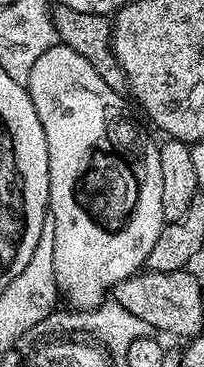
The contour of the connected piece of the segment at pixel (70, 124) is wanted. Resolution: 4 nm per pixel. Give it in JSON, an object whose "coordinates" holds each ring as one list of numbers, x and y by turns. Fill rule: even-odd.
{"coordinates":[[59,42,46,50,38,62,34,62,34,70,30,70,26,87,34,102,38,122,42,122,42,130,46,134,50,174,48,210,50,231,54,234,56,287,59,295,73,304,73,309,99,308,117,284,128,276,137,275,147,265,150,250,154,250,154,242,158,242,158,234,166,223,162,214,162,184,144,184,144,192,136,192,136,180,124,172,124,164,120,164,120,160,108,160,108,164,112,164,112,184,108,184,108,196,76,196,80,188,88,188,88,180,100,180,100,176,92,176,92,172,88,172,88,164,96,164,100,136,104,136,104,104,112,100,114,90,102,82,98,70,94,70,82,54,74,54,74,50]]}

